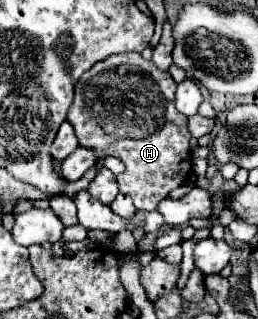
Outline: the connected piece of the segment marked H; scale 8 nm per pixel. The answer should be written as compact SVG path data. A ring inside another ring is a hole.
M140 53L112 55L96 65L92 65L76 83L74 103L68 109L66 121L74 127L76 137L82 147L94 151L96 159L104 155L116 157L124 163L124 173L118 175L120 193L132 197L134 205L144 211L152 211L160 199L166 199L168 193L188 181L192 173L192 155L190 155L190 131L188 119L180 115L174 107L176 83L170 73L164 73L154 67L152 61L144 61Z

